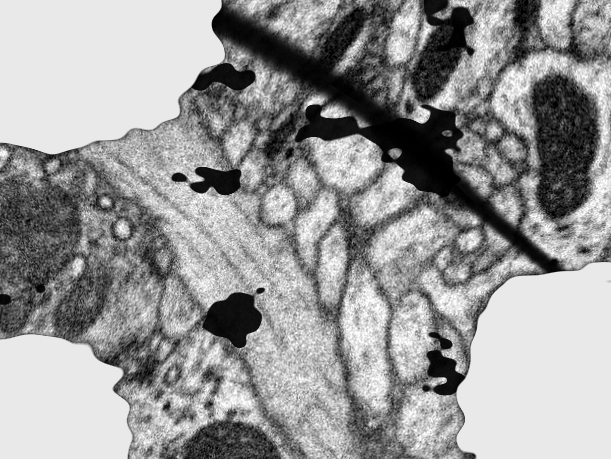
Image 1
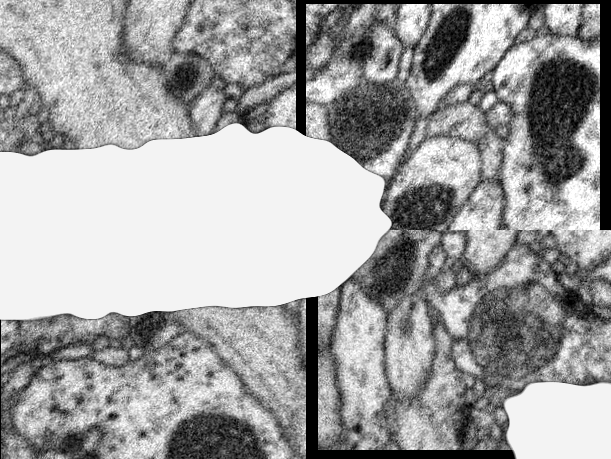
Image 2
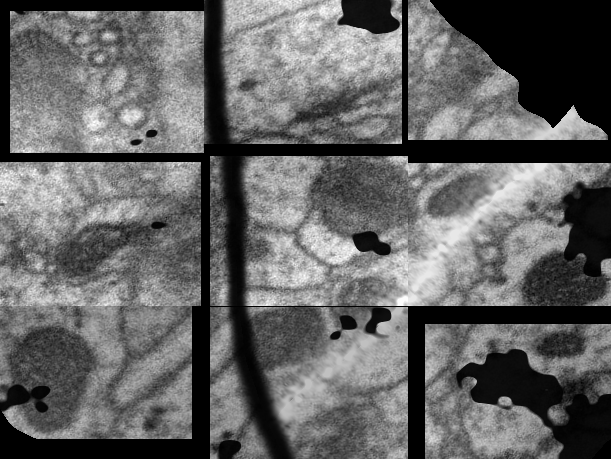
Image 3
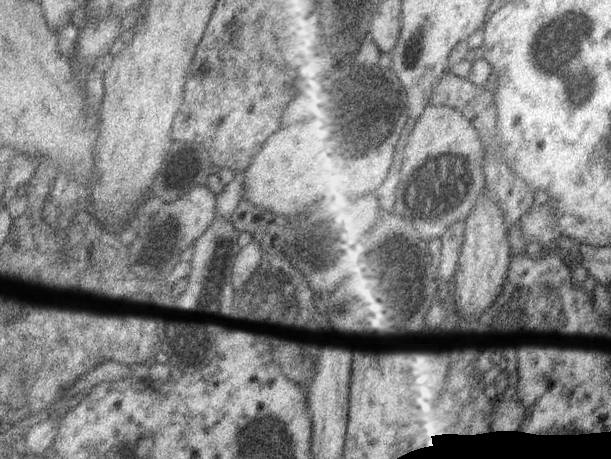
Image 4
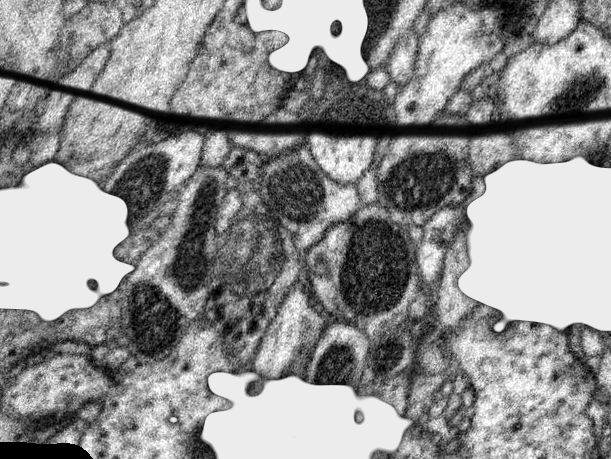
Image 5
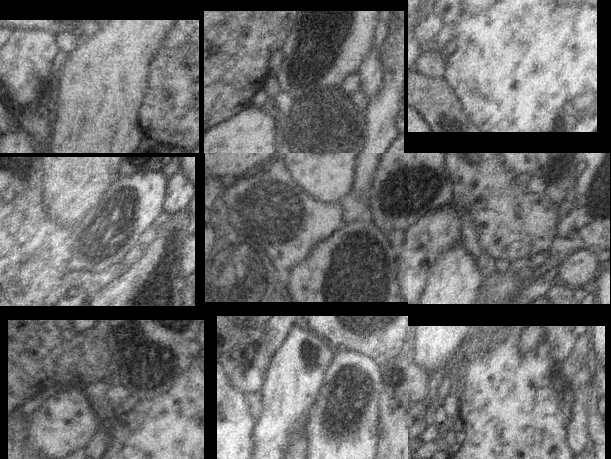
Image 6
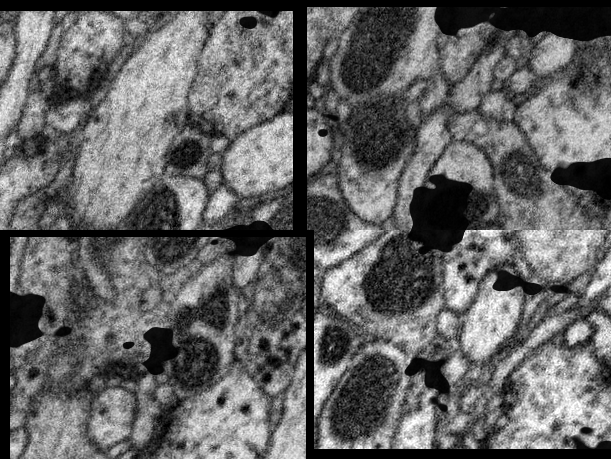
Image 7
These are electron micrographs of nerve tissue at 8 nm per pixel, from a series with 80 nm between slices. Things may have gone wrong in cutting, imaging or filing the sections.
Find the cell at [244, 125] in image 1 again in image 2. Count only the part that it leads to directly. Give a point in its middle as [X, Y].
[206, 111]

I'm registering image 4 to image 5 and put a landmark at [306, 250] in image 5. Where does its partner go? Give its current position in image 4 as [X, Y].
[323, 301]

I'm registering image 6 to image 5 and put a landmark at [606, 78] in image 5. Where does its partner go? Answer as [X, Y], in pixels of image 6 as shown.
[550, 22]

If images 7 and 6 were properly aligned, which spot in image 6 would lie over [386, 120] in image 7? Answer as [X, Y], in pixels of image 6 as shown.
[329, 119]

